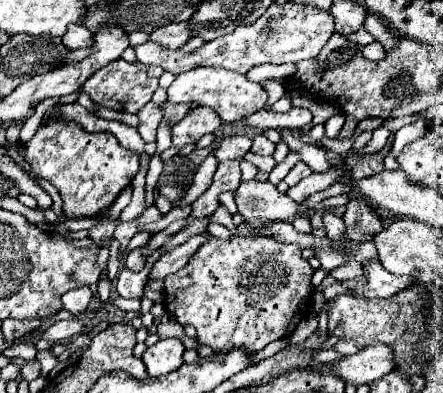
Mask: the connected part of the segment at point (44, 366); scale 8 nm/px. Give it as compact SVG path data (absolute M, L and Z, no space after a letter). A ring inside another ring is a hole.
M49 349L37 353L37 359L41 363L41 377L47 377L51 373L51 369L57 365L57 357Z

